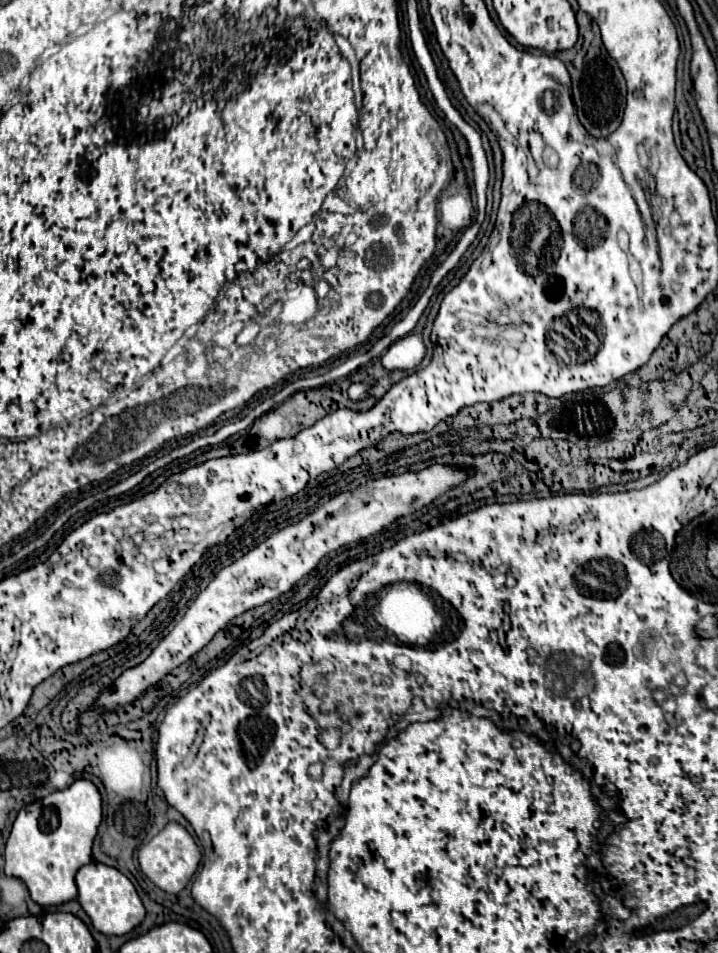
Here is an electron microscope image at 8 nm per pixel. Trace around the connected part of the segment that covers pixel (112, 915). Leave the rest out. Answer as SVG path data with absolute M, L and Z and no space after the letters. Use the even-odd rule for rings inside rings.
M92 861L78 869L76 885L78 885L78 901L86 911L86 915L92 919L96 931L104 935L126 935L144 921L144 905L132 881L118 869Z

